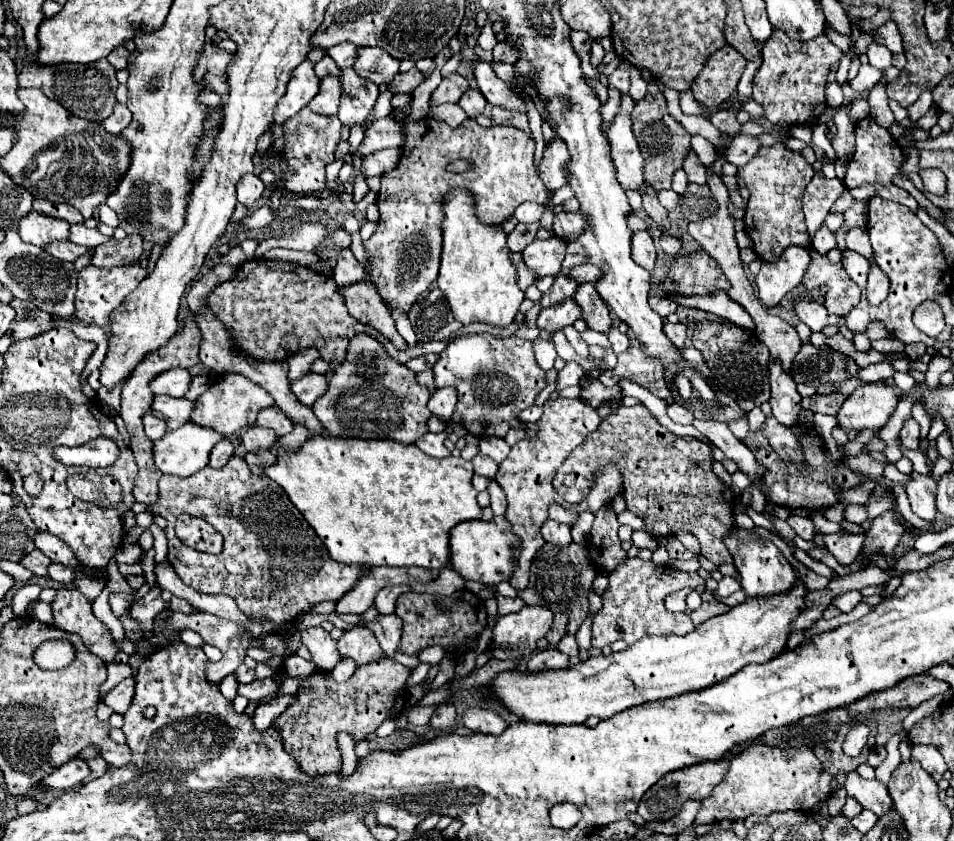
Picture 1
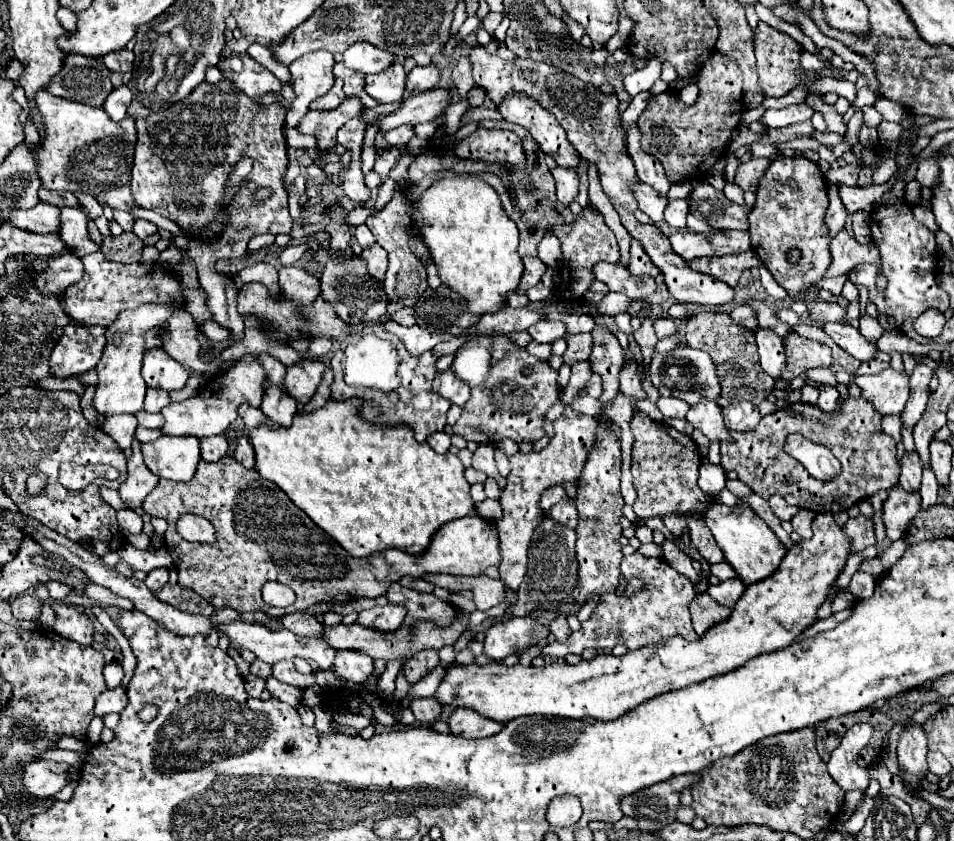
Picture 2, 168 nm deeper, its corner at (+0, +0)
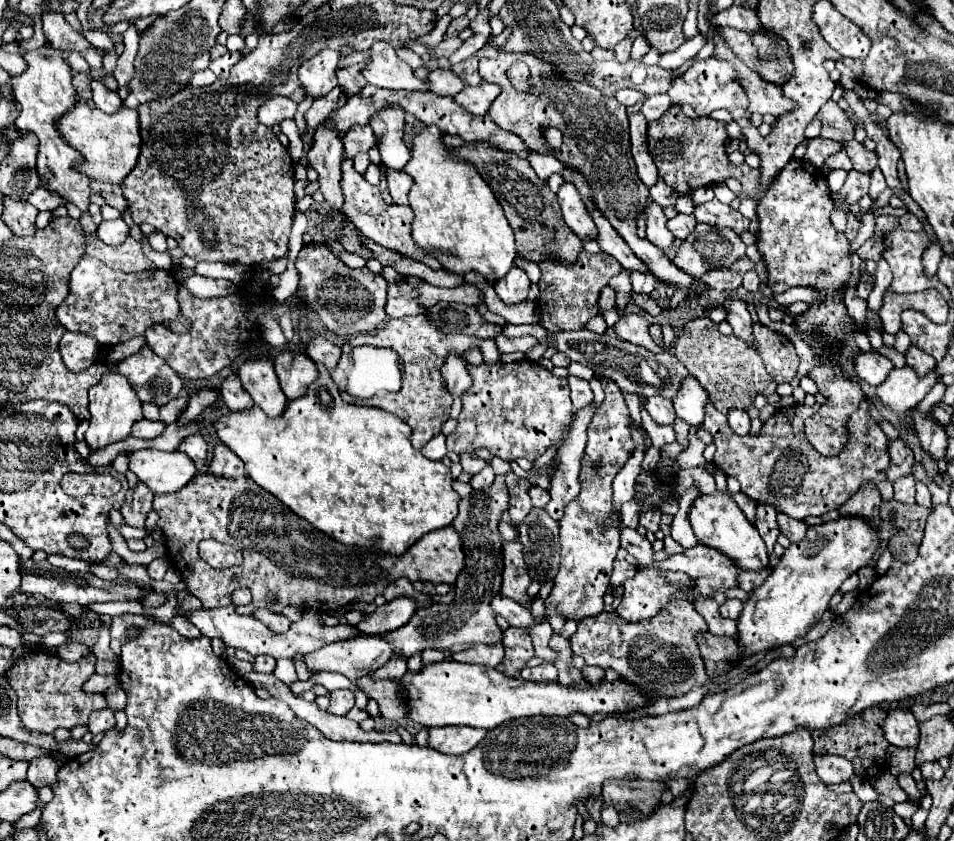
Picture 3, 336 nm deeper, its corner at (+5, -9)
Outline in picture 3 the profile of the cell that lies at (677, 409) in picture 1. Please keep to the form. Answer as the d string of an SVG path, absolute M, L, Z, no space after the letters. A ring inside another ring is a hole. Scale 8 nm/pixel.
M651 396L645 402L645 410L657 424L673 424L675 422L675 410L673 402L661 396Z

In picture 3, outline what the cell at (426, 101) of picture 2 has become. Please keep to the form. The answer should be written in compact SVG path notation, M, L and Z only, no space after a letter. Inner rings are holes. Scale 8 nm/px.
M355 126L343 136L343 148L347 158L355 158L359 152L369 152L371 148L377 148L379 140L375 142L375 134L371 132L371 126Z

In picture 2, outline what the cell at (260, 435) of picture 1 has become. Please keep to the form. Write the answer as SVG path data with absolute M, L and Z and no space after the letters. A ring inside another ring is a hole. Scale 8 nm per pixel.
M242 403L242 405L238 407L238 415L244 419L244 423L246 423L248 429L260 425L260 423L266 419L266 415L262 413L262 409L258 409L258 407L250 407L248 403Z

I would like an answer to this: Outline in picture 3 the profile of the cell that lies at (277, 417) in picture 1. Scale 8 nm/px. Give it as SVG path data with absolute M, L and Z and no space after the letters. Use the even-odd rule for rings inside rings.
M263 358L247 360L239 368L239 380L243 388L249 392L249 396L253 398L255 406L259 406L267 416L275 418L285 412L287 398L277 382L273 362Z

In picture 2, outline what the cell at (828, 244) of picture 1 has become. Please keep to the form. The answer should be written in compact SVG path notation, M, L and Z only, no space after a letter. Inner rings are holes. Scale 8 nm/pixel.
M830 185L830 187L828 187L828 193L830 193L830 207L828 207L828 211L826 211L826 223L828 223L830 231L832 231L830 237L834 237L834 235L844 227L848 213L846 213L846 207L844 207L844 203L842 203L842 199L840 199L838 185Z

